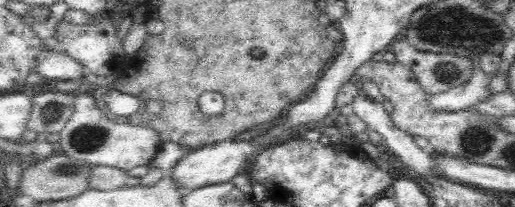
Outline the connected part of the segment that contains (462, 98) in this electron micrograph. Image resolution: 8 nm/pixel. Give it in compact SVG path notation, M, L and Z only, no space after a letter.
M473 67L470 78L464 84L429 95L428 107L440 112L466 110L470 104L474 104L478 100L486 100L490 96L488 82L488 75L480 67Z

